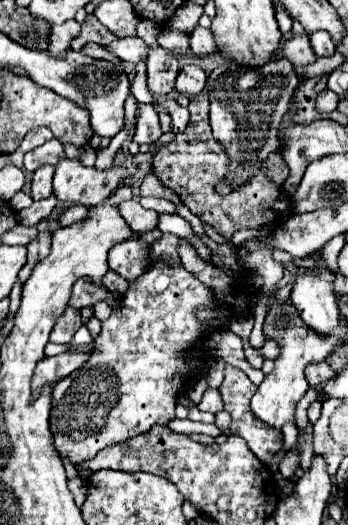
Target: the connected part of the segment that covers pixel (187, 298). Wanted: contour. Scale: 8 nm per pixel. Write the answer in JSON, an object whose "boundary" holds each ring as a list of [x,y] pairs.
{"boundary":[[[164,235],[162,239],[158,239],[158,241],[152,245],[152,253],[154,253],[156,263],[154,263],[136,283],[130,285],[128,293],[126,293],[124,299],[122,299],[122,307],[116,309],[116,311],[112,311],[110,319],[106,319],[106,321],[102,323],[102,333],[100,333],[98,339],[94,341],[96,349],[94,349],[94,353],[90,355],[90,359],[84,363],[82,369],[76,369],[76,371],[70,373],[64,381],[58,381],[58,383],[54,385],[54,391],[52,391],[52,411],[50,411],[50,431],[52,431],[52,437],[54,437],[54,449],[58,451],[60,459],[68,459],[68,461],[72,461],[74,465],[80,465],[80,463],[84,463],[84,461],[96,457],[98,451],[102,451],[102,449],[106,449],[106,447],[110,447],[110,445],[124,443],[124,441],[128,441],[128,439],[132,439],[132,437],[136,437],[136,435],[142,435],[142,433],[150,431],[154,425],[168,425],[168,423],[174,419],[176,397],[178,397],[178,395],[184,395],[184,393],[188,391],[188,389],[184,389],[184,387],[188,385],[188,381],[186,381],[186,371],[188,371],[190,361],[196,359],[196,357],[190,357],[190,355],[192,355],[194,351],[202,351],[202,347],[204,347],[206,341],[200,339],[200,337],[212,333],[208,327],[204,327],[204,325],[200,325],[200,323],[196,321],[194,309],[196,309],[198,305],[208,305],[208,303],[214,303],[214,301],[216,301],[214,293],[212,293],[206,285],[202,285],[192,273],[188,273],[188,271],[182,267],[180,259],[178,259],[178,241],[180,241],[180,237],[176,237],[176,235]]]}

